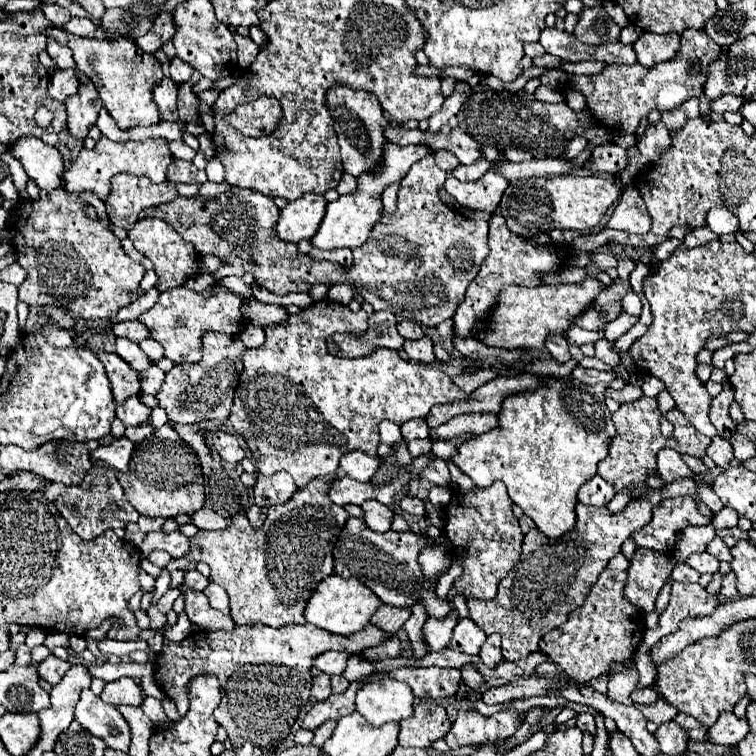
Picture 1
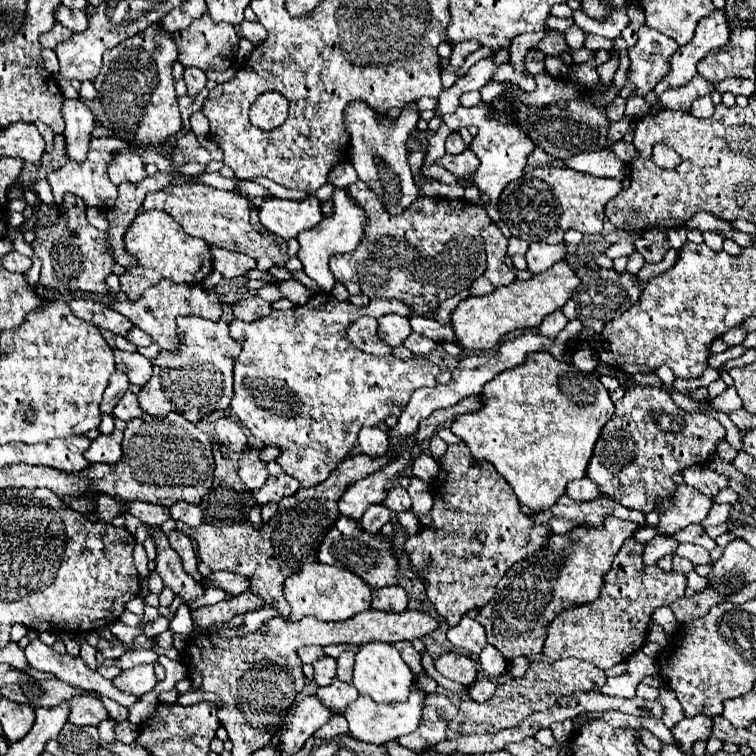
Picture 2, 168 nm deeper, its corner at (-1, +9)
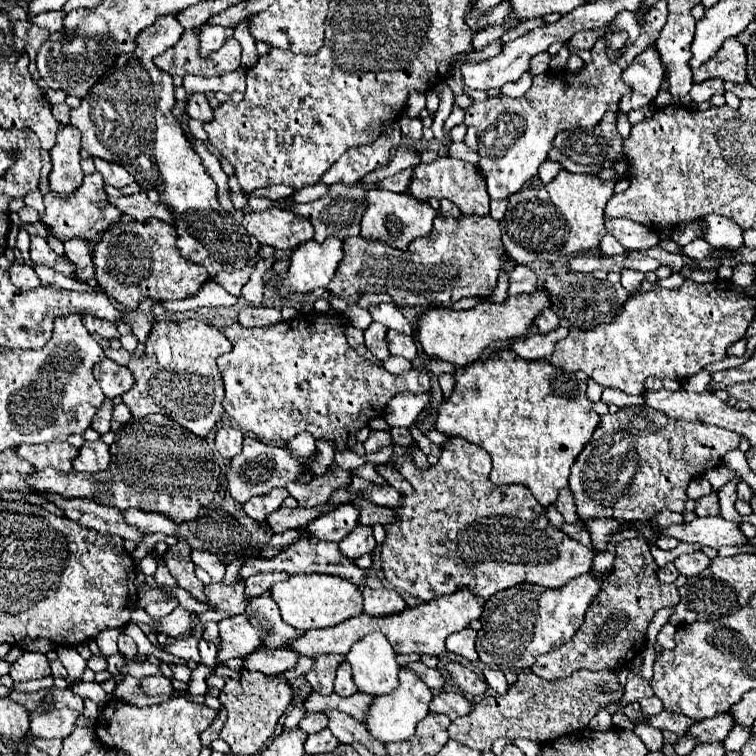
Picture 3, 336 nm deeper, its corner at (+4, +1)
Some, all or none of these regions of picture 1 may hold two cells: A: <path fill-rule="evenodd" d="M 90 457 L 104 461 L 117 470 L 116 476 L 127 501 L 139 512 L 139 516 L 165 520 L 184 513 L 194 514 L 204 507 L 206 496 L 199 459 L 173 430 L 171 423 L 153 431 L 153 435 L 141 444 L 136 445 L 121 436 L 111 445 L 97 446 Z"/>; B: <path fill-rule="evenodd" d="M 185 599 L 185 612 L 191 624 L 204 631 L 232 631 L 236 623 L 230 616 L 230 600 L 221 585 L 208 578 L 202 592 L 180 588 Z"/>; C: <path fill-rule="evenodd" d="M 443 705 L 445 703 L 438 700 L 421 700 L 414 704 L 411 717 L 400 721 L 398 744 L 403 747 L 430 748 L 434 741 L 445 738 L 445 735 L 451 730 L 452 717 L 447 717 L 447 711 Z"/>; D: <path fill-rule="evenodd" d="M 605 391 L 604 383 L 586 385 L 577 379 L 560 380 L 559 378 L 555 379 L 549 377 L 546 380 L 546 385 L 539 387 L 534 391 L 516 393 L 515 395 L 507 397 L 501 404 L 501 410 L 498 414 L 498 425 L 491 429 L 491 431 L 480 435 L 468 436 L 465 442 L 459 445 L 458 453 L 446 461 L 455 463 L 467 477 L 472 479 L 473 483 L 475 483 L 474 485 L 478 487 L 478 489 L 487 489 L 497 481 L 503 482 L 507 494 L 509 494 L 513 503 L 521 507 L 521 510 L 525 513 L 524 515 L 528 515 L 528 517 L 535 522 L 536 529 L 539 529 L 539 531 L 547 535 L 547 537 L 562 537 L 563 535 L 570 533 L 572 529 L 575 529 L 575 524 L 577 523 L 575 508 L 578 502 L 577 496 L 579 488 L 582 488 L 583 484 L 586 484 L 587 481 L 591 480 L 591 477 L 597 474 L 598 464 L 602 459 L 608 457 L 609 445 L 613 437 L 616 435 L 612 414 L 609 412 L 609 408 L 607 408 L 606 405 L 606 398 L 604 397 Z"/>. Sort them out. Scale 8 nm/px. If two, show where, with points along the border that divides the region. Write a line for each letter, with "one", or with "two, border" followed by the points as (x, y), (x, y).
A: two, border (136, 445), (130, 457), (127, 470), (117, 472)
B: two, border (202, 592), (215, 609), (229, 614)
C: one
D: one

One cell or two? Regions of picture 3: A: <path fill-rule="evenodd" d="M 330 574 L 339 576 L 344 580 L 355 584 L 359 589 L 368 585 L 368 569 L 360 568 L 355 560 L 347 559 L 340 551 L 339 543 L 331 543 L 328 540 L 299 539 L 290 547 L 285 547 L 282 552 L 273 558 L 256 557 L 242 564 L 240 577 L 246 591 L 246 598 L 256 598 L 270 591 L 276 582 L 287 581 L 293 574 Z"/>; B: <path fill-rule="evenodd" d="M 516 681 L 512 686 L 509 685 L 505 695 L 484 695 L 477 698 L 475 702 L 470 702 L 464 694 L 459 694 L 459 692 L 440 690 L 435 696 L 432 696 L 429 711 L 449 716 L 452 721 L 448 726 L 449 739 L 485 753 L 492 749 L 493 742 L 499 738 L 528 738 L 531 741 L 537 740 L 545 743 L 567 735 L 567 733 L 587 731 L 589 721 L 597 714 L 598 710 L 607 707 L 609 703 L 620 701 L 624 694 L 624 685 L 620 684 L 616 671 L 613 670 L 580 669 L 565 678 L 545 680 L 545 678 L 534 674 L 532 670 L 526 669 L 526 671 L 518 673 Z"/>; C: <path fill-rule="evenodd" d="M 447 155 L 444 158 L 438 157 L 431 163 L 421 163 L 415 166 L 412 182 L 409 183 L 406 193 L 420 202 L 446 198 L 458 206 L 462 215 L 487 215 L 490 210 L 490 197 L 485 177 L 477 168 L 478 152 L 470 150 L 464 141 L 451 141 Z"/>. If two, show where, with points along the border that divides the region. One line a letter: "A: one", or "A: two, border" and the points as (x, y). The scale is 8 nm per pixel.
A: two, border (288, 575), (280, 571), (260, 572), (249, 575), (242, 580)
B: two, border (474, 702), (473, 707), (467, 713), (456, 717), (452, 721)
C: two, border (448, 156), (462, 160), (476, 165)

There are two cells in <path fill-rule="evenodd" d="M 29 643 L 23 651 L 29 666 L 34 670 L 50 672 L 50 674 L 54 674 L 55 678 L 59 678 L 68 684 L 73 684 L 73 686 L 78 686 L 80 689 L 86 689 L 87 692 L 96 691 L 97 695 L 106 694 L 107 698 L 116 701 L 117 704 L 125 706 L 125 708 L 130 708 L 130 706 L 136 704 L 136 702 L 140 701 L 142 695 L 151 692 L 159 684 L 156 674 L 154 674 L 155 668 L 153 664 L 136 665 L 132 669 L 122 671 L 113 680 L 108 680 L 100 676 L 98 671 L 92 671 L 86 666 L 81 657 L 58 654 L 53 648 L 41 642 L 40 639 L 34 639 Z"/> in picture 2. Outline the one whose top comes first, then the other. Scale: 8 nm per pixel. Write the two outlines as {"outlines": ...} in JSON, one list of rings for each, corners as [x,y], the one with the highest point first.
{"outlines":[[[[34,639],[29,643],[23,651],[29,666],[34,670],[50,672],[55,678],[78,686],[80,689],[86,689],[87,692],[96,691],[97,695],[106,694],[107,698],[125,708],[130,708],[140,701],[140,696],[122,692],[114,686],[112,680],[100,676],[98,671],[92,671],[81,657],[58,654],[40,639]]],[[[153,664],[136,665],[132,669],[122,671],[116,678],[113,678],[112,682],[122,692],[141,697],[154,690],[159,684],[154,669]]]]}

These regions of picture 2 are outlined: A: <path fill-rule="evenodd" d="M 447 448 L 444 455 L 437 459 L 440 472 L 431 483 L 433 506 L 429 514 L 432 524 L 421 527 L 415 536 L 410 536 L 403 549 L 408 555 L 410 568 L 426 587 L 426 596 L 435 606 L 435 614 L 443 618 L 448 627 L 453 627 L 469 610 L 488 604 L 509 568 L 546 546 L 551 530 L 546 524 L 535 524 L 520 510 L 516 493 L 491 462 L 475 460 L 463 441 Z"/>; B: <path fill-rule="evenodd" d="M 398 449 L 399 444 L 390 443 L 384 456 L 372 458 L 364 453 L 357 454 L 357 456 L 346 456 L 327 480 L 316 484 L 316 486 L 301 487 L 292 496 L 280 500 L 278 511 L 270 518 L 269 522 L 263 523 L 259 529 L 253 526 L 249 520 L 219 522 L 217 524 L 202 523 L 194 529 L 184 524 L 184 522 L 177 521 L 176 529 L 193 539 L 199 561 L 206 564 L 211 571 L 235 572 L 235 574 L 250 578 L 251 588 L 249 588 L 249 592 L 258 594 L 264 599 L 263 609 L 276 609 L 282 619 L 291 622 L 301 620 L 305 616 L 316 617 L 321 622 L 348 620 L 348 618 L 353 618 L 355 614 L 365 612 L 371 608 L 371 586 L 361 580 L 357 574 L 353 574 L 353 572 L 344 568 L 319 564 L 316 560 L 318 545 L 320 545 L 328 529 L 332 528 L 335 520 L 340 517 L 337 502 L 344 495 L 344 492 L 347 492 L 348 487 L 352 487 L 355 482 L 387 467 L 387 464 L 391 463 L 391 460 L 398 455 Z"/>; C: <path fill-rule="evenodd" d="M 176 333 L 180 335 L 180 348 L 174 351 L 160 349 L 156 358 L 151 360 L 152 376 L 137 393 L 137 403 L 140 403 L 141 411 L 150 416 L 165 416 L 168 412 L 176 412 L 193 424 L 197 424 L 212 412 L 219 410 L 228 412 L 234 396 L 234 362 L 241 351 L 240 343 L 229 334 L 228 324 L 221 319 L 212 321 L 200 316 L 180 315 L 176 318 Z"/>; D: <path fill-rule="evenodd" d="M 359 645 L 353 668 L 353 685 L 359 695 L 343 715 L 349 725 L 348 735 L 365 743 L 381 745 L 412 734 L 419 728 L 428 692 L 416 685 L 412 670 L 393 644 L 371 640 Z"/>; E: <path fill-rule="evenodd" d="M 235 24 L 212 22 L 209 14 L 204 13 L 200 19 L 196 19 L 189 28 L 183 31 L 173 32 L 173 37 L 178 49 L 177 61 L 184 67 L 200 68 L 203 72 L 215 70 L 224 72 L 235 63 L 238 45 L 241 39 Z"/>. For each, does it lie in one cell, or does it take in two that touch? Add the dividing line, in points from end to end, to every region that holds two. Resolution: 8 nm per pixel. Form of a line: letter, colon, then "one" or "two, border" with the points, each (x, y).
A: one
B: two, border (317, 563), (302, 563), (283, 582), (283, 595), (290, 609), (287, 618)
C: one
D: two, border (414, 683), (411, 685), (405, 699), (394, 702), (379, 702), (369, 695), (359, 695)
E: one

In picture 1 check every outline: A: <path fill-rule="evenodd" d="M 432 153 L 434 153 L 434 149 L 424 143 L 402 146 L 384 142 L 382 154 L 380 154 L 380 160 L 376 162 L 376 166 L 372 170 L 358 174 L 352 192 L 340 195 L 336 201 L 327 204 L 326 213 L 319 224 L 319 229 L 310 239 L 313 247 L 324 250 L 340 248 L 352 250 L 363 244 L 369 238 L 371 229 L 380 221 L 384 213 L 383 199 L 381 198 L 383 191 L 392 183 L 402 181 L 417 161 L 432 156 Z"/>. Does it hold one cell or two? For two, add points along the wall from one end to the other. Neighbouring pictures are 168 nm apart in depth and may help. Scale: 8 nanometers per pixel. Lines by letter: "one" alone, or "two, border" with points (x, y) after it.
A: one

